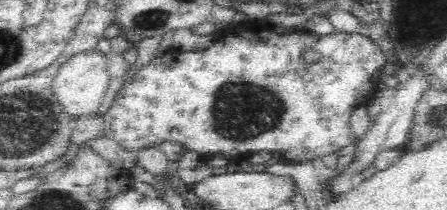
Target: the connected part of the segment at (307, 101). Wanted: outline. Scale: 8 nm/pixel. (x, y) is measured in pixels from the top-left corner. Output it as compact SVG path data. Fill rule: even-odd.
M266 19L248 20L236 25L236 33L223 30L220 35L214 36L212 45L206 49L176 55L166 51L164 56L138 68L131 82L124 84L112 103L104 109L102 135L135 152L147 146L158 147L164 141L178 141L187 151L195 151L204 159L217 153L227 159L246 159L236 155L271 151L296 162L346 152L357 141L351 131L352 112L373 99L376 78L385 60L380 47L357 32L318 35L303 30L284 33L273 29ZM304 49L317 51L320 59L306 64L301 58Z

